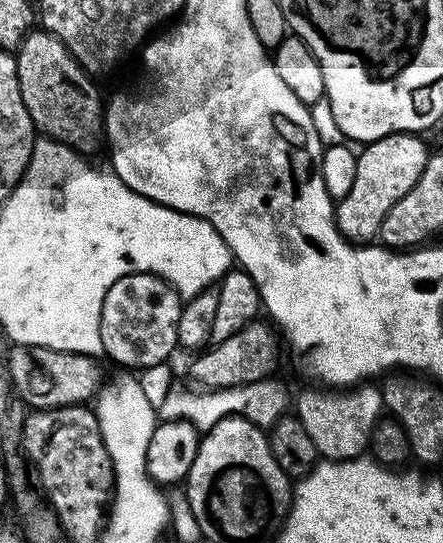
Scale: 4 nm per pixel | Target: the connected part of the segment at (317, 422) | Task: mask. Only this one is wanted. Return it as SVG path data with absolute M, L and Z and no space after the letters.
M365 386L350 391L307 391L298 399L296 397L296 416L324 460L347 460L360 456L368 448L371 433L378 425L385 406L382 390L378 386Z

